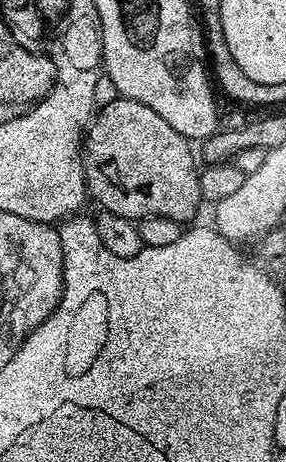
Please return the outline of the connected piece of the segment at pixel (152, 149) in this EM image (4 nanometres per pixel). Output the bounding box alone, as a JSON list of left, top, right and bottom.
[82,97,202,225]

